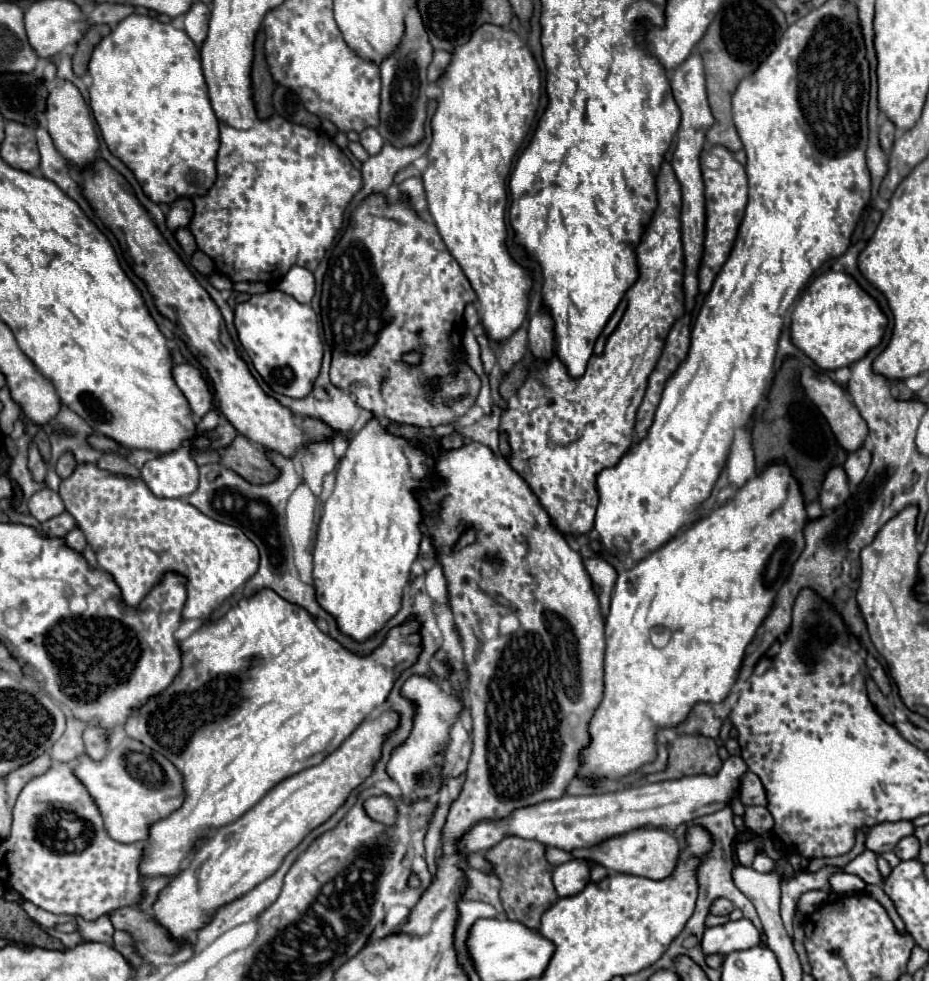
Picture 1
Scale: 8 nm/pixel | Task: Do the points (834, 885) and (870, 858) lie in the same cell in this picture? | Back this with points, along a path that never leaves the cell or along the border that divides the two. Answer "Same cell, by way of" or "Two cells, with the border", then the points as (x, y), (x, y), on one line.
Two cells, with the border (843, 871), (847, 873), (852, 873), (857, 877), (861, 877), (861, 879), (863, 879), (863, 881), (865, 881), (865, 883), (868, 884)

